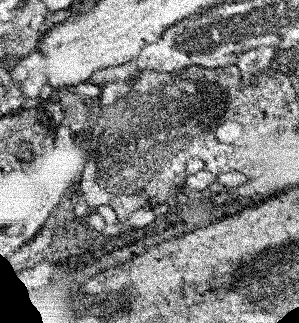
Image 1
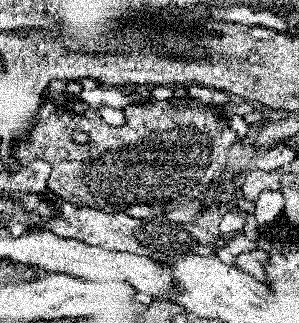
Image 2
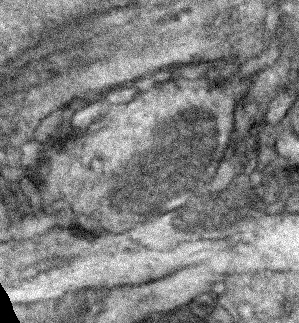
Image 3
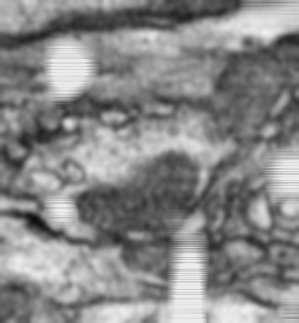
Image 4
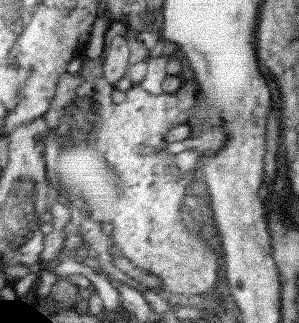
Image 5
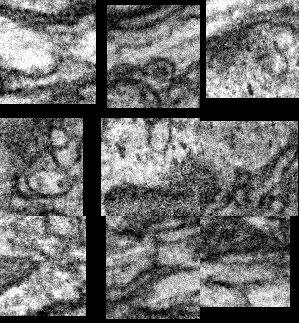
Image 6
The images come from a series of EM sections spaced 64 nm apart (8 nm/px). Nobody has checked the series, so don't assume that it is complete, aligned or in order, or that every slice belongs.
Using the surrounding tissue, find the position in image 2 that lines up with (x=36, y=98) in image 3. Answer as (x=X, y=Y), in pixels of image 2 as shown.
(x=58, y=57)

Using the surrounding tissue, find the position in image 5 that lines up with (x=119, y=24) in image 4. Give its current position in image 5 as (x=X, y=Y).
(x=269, y=147)

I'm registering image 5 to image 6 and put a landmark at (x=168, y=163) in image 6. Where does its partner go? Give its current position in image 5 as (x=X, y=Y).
(x=119, y=159)

